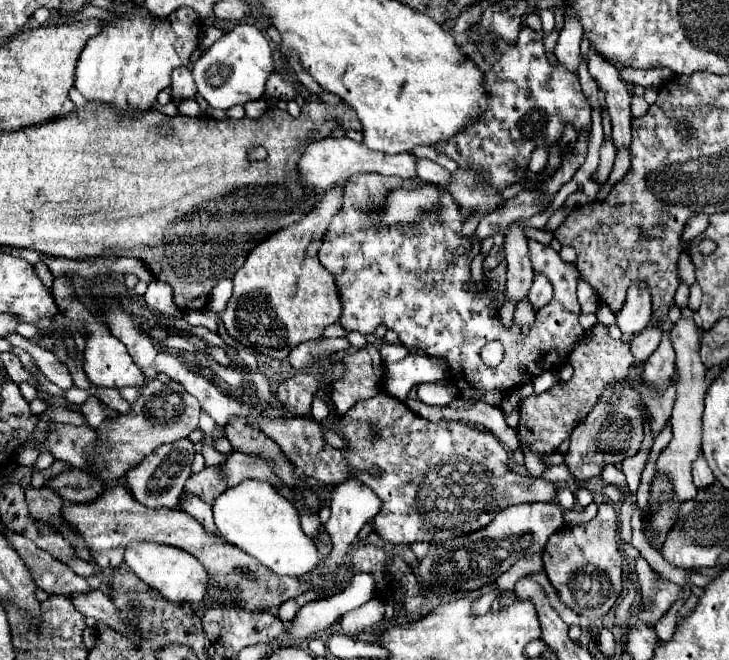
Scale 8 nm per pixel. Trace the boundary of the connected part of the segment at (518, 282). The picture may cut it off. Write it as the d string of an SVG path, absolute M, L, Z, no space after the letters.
M510 226L504 240L508 280L506 280L506 300L518 306L528 298L528 288L532 286L532 266L528 260L528 240L522 234L522 226Z

